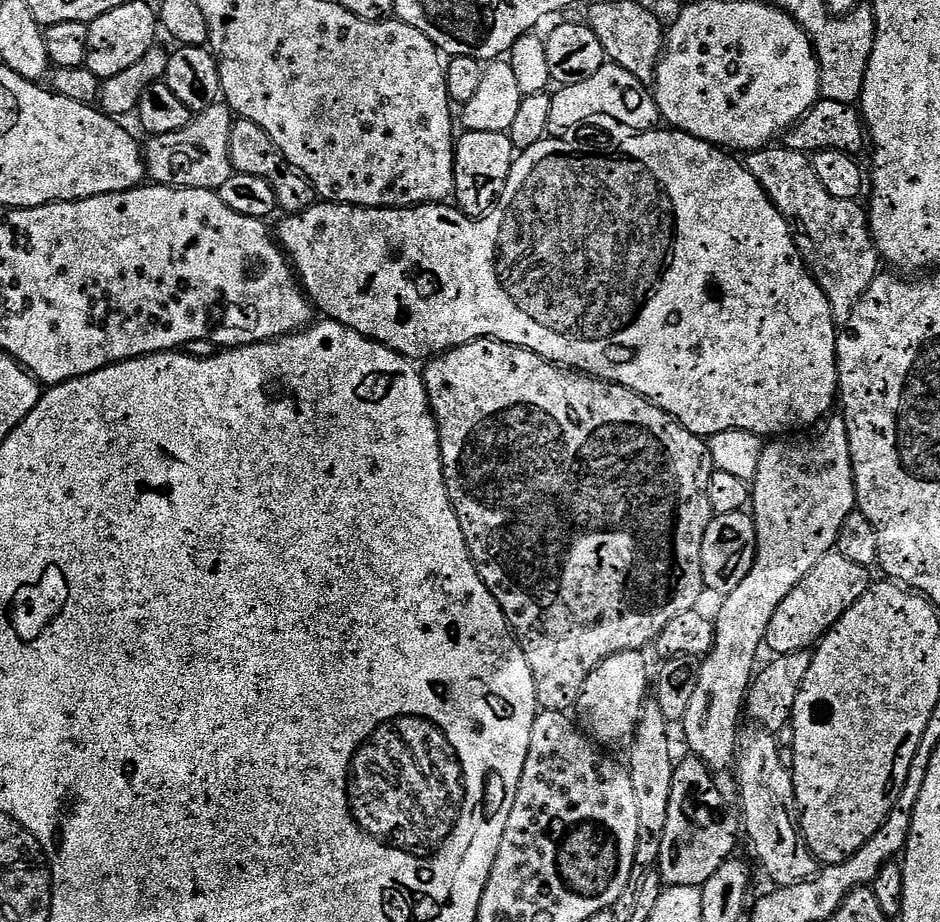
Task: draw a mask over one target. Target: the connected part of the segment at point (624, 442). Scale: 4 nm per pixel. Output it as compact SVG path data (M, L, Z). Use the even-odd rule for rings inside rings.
M472 340L469 344L450 348L431 357L424 366L424 389L440 435L440 453L448 497L458 514L458 522L462 526L468 552L476 564L476 572L490 594L494 594L500 603L500 609L508 618L508 627L526 654L526 662L534 674L537 705L546 712L567 713L575 709L576 699L582 694L586 678L590 678L593 670L606 657L643 649L643 644L651 645L666 622L670 622L670 618L678 618L678 614L695 609L699 605L696 603L700 595L705 595L700 538L714 515L708 497L708 480L714 469L707 439L686 430L686 426L656 407L652 401L629 388L623 388L621 384L614 384L611 380L597 380L594 376L585 376L575 370L557 366L530 350L501 340ZM679 504L693 504L696 516L680 516L676 509ZM679 584L684 584L688 591L681 600L679 594L672 589Z

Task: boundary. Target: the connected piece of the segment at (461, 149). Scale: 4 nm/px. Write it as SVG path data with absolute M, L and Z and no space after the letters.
M464 130L461 133L454 144L456 149L454 154L454 186L452 187L454 204L464 215L479 218L499 205L500 195L508 191L510 187L510 181L514 176L514 171L512 172L512 158L514 162L512 138L507 132L491 132L490 130L478 130L477 132Z

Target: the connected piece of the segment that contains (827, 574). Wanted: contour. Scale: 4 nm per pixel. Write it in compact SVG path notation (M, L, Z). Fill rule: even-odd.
M835 550L827 552L818 566L814 566L814 570L810 570L810 574L806 574L806 578L802 578L802 582L798 582L798 586L794 586L786 598L782 598L782 606L774 610L774 618L770 618L770 626L766 626L764 635L767 651L772 651L776 656L785 656L819 644L820 639L840 621L842 614L846 614L846 610L850 610L850 606L854 606L854 602L866 594L870 586L868 575L869 569L858 566L858 562L842 558L842 554Z

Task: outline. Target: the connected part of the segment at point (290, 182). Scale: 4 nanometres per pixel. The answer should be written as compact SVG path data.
M237 119L230 130L230 162L233 173L254 174L254 178L262 178L270 182L270 190L274 190L277 209L284 214L299 214L317 203L318 197L314 186L302 173L270 142L266 130L262 126L254 126L254 122Z

